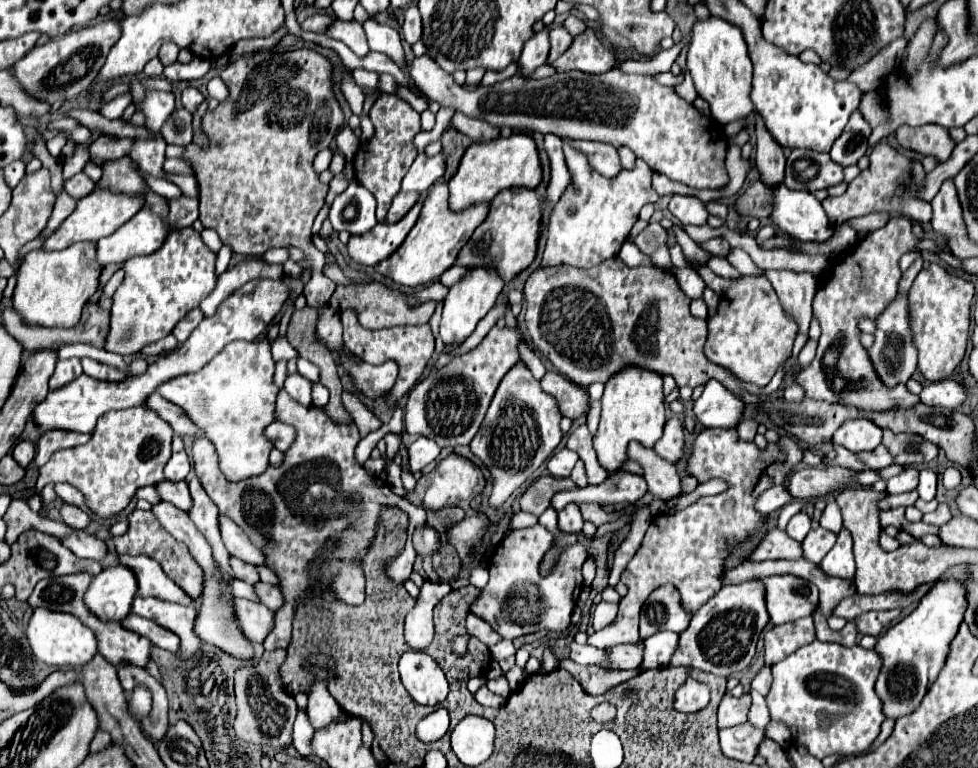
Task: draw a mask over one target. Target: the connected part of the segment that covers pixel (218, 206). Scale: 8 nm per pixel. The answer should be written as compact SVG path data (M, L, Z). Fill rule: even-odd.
M296 49L286 51L260 51L252 57L244 55L230 63L222 73L222 81L230 91L228 105L218 105L214 111L206 111L202 115L202 131L208 137L208 147L202 149L196 143L186 145L182 159L192 165L194 177L200 187L200 221L204 227L214 229L222 243L232 247L232 253L240 255L262 255L274 247L298 247L308 255L308 263L312 263L312 279L304 287L306 303L318 307L318 337L336 353L350 355L350 351L340 351L342 347L342 321L336 309L330 309L330 297L336 285L324 277L320 271L324 267L324 255L316 251L310 243L310 229L324 207L324 199L328 195L328 185L320 183L318 173L312 167L312 161L318 151L326 149L340 125L344 123L342 109L332 95L330 69L326 57L314 53L312 49Z

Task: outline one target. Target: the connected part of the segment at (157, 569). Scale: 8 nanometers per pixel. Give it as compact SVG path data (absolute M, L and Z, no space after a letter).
M120 555L118 563L124 567L130 567L134 571L134 575L138 579L136 593L140 597L156 597L156 599L164 599L164 601L172 601L172 603L190 605L188 595L176 583L172 583L172 579L168 579L164 575L162 567L154 559L144 555Z

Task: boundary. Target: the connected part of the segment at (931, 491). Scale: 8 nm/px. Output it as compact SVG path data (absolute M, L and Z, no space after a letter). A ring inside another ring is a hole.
M932 469L920 471L920 485L916 489L920 493L920 499L932 501L936 497L936 473Z

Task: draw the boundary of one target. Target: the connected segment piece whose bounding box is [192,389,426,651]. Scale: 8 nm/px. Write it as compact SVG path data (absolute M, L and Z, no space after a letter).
M284 389L278 393L278 401L276 401L276 413L278 413L278 421L282 423L288 423L296 429L296 441L294 445L290 447L290 451L284 453L284 463L282 467L278 469L272 469L268 467L266 473L262 473L260 477L252 477L252 479L246 479L246 481L240 481L240 483L230 483L224 479L222 471L218 469L218 455L212 447L212 443L204 437L196 437L194 443L192 443L192 461L194 461L194 471L196 471L196 477L200 479L202 487L206 489L208 497L218 505L220 513L230 517L234 523L238 523L238 527L242 527L242 531L250 537L250 541L260 547L266 555L266 561L270 565L270 569L280 577L280 589L284 593L284 607L276 613L276 625L274 625L274 631L266 637L264 641L264 649L266 651L274 651L274 649L286 649L288 643L290 643L290 635L292 635L292 621L294 621L294 615L296 615L296 609L300 603L304 603L310 595L310 589L312 589L312 583L308 583L308 569L310 569L310 563L316 561L318 557L322 557L322 565L320 565L320 573L328 579L332 579L332 593L338 601L344 601L344 603L362 603L364 601L364 593L362 593L362 555L364 551L360 551L360 555L334 555L334 549L326 551L326 543L332 539L332 537L340 537L344 531L344 525L346 525L346 519L342 517L334 517L330 519L328 523L324 525L312 525L302 521L300 519L300 513L308 509L308 505L312 505L314 501L330 501L334 493L362 493L362 507L364 511L370 511L372 513L372 519L376 521L376 507L382 507L382 505L388 505L388 507L398 507L402 509L406 515L408 515L408 541L406 541L406 549L396 557L396 561L388 567L386 575L396 581L396 583L404 583L408 581L410 573L413 572L413 566L416 561L416 551L413 547L413 533L414 529L418 525L424 525L426 523L426 511L422 507L416 507L412 505L408 499L402 499L398 495L392 493L392 489L382 483L382 479L378 477L370 477L366 473L366 469L354 459L354 457L348 457L348 441L360 441L360 433L358 433L358 427L354 423L334 423L322 409L316 409L316 407L304 407L300 405L298 401L294 401Z

